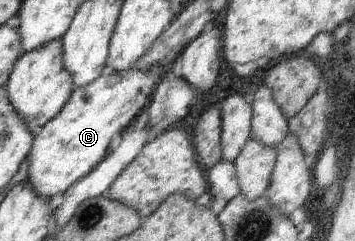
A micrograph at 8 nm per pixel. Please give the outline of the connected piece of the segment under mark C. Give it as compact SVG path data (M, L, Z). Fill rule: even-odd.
M155 65L146 71L106 72L84 87L76 87L64 109L35 134L30 155L27 182L37 194L53 198L63 194L86 177L109 155L109 147L115 134L123 134L133 118L150 102L157 84L166 72L165 66Z

